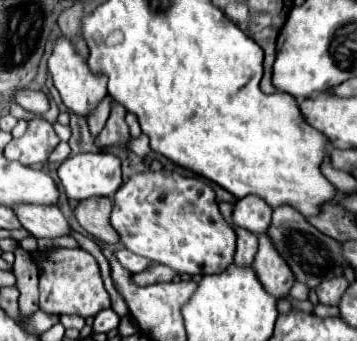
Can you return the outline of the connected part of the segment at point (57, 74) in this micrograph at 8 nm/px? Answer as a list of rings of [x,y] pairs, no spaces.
[[[61,36],[55,44],[55,50],[49,58],[49,72],[51,72],[55,88],[59,90],[61,98],[63,98],[63,104],[77,116],[89,116],[95,110],[95,106],[107,96],[107,78],[95,76],[89,70],[87,62],[75,52],[73,44],[65,36]]]

